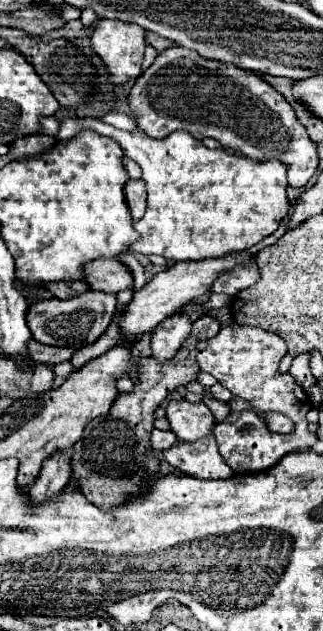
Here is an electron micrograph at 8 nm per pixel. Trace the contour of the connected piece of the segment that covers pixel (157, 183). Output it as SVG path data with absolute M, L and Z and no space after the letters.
M74 117L60 123L60 133L56 139L72 139L80 131L90 129L100 135L108 135L120 143L126 157L136 161L142 169L142 179L146 181L148 205L140 221L136 221L136 231L142 235L132 251L142 255L162 255L168 261L198 261L202 257L220 257L232 251L244 251L264 237L272 235L280 221L288 215L290 201L286 197L286 165L280 161L252 161L240 155L230 155L224 149L208 149L202 141L194 139L186 131L174 131L164 139L150 139L142 131L120 131L96 117Z

